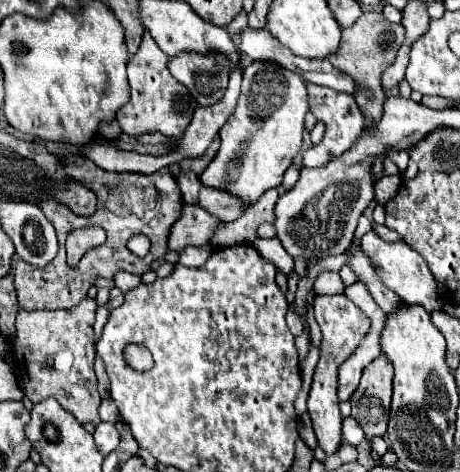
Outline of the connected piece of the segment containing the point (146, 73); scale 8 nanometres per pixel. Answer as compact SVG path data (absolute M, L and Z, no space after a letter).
M145 32L139 52L127 64L131 98L123 108L119 108L115 116L125 134L141 136L151 132L161 132L163 136L169 136L175 140L183 136L189 120L193 118L197 102L193 100L193 96L189 96L189 90L183 84L177 84L177 80L173 80L167 68L167 62L169 58L157 48L151 34Z

